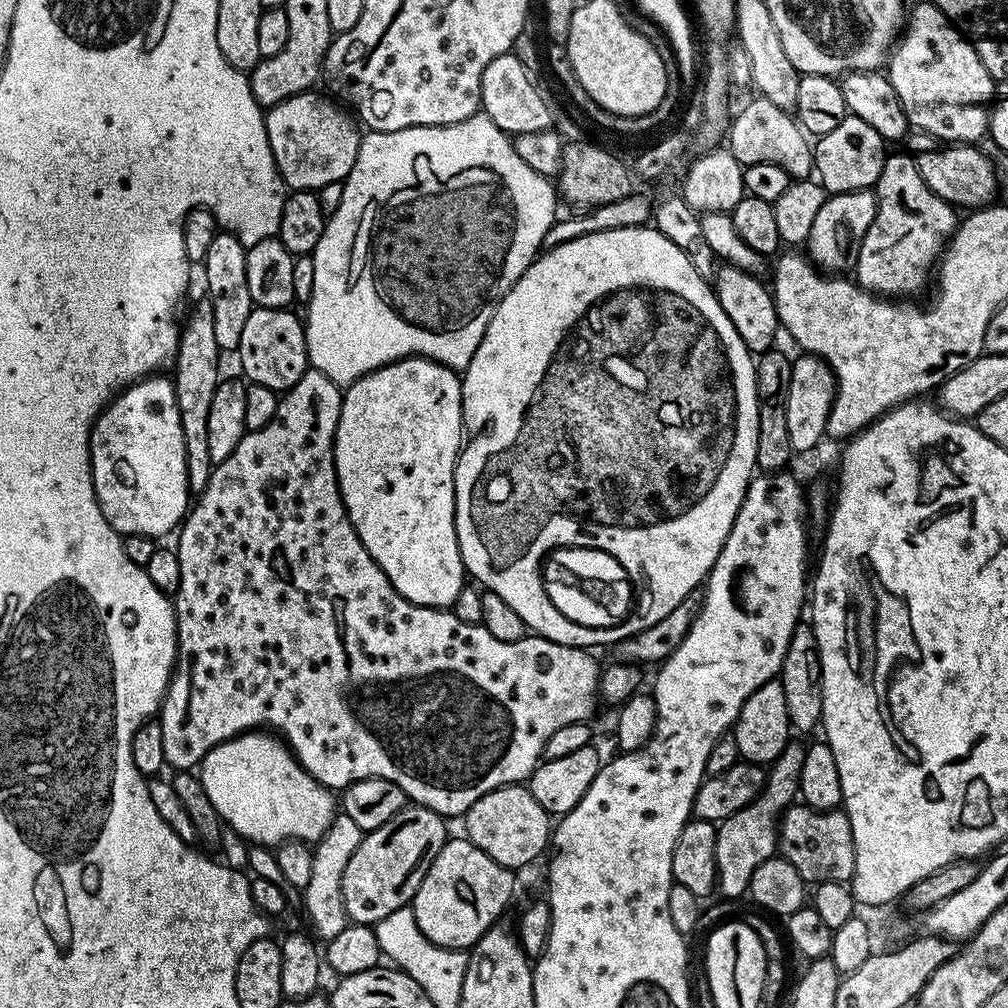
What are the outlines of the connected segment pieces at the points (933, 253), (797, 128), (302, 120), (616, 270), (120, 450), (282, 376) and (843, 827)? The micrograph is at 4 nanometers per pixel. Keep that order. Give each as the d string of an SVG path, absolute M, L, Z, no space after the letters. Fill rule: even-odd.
M889 155L882 166L882 174L876 180L874 193L876 196L877 213L874 222L866 230L866 238L862 238L862 250L856 259L854 269L855 283L868 292L885 298L912 298L928 284L928 275L933 275L938 261L952 233L956 231L958 212L951 204L947 204L926 182L922 182L922 174L918 170L915 159L911 155Z
M756 96L736 116L728 128L726 140L729 153L743 167L758 162L774 162L782 166L793 179L807 179L814 170L814 150L796 118L784 112L770 100Z
M316 90L299 92L297 96L286 98L267 109L264 118L266 138L270 142L276 169L280 171L280 177L289 189L318 190L330 182L345 181L358 158L362 132L357 121L339 103L333 102L327 95L324 96L319 96Z
M652 226L619 228L618 230L606 230L605 232L586 234L582 238L574 238L570 242L559 244L557 248L541 251L536 259L533 260L532 265L520 275L518 282L514 282L514 286L505 294L502 302L498 302L498 306L494 310L494 318L490 318L490 326L486 326L486 334L482 334L482 342L478 342L478 350L474 350L474 358L470 358L470 366L463 369L460 381L460 393L462 394L462 410L464 411L463 431L467 435L468 432L472 435L469 440L467 437L463 441L460 455L456 457L456 473L454 474L456 537L458 538L458 546L460 547L460 557L464 563L464 571L471 579L473 576L477 580L475 583L481 589L498 594L498 598L506 601L522 617L522 622L526 622L529 633L546 638L555 644L570 646L571 648L592 650L595 649L595 644L611 646L620 640L624 640L627 636L633 636L642 630L646 630L646 626L654 626L654 622L662 622L662 618L666 618L666 614L670 614L670 610L674 610L674 606L678 606L678 602L682 602L682 598L686 598L691 592L697 591L705 583L708 573L711 572L714 562L718 558L718 554L722 550L722 546L734 526L734 518L742 506L744 495L748 489L748 482L753 479L754 469L756 468L756 447L758 446L756 366L753 353L749 352L746 345L742 342L742 338L738 338L738 330L734 330L730 318L726 318L726 310L722 310L713 285L700 277L698 270L694 270L694 266L690 266L690 258L687 254L682 250L678 250L678 246L674 246L674 242L670 242L670 238L666 238ZM554 546L566 546L567 548L598 546L623 560L623 563L632 571L632 577L635 577L635 581L637 582L638 594L641 595L639 611L635 615L630 616L630 622L626 626L620 626L618 630L610 632L585 631L572 628L566 618L561 618L560 613L556 612L552 604L549 604L548 600L541 593L539 582L544 555Z
M145 378L125 388L92 425L94 490L106 522L121 537L142 534L161 538L190 511L186 450L176 395L171 379L156 379L160 378Z
M253 307L250 318L242 330L242 342L238 349L240 368L251 383L261 384L277 394L283 394L295 386L309 371L306 328L288 308Z
M803 802L793 803L780 817L778 852L794 866L794 870L798 870L808 886L826 882L843 884L856 875L854 830L850 830L850 818L843 810L820 812Z

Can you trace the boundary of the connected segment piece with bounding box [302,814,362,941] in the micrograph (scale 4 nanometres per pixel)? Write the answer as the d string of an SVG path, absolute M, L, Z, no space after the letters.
M338 814L332 819L328 833L324 839L315 845L312 853L314 874L310 878L307 888L302 892L302 908L310 912L308 920L316 927L316 932L325 941L334 938L338 930L342 930L346 923L344 903L342 902L342 874L346 870L346 862L350 862L350 854L360 844L361 830L349 816Z

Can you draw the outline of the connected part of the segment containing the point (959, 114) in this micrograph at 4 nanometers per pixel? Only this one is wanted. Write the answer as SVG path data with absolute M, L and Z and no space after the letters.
M932 3L911 9L906 29L886 61L886 75L915 131L953 144L976 144L988 136L988 107L994 100L992 75L982 66L972 41Z

